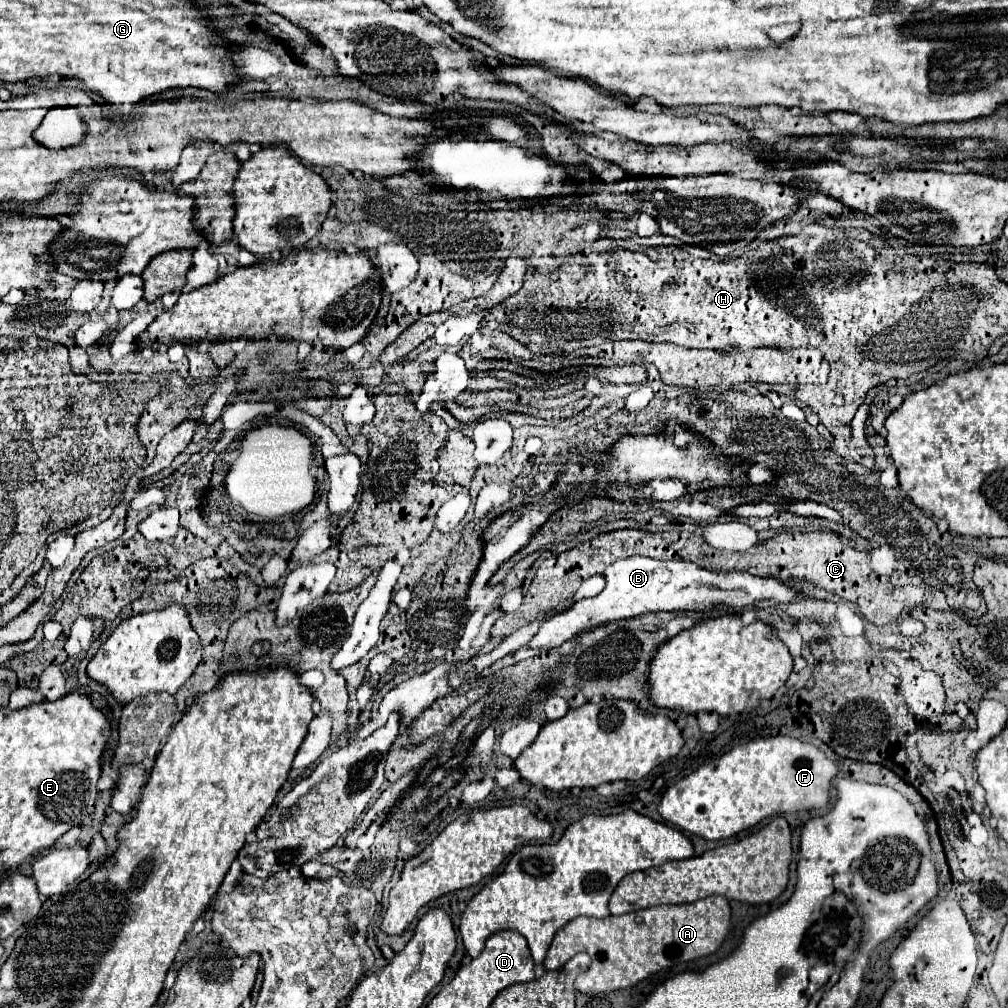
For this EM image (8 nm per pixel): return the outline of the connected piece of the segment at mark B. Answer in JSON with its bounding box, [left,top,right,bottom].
[481,556,809,678]

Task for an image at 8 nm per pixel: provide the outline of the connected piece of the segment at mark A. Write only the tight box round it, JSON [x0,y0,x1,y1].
[543,896,729,994]

